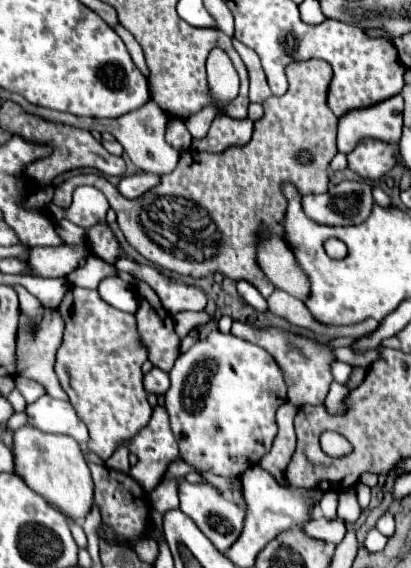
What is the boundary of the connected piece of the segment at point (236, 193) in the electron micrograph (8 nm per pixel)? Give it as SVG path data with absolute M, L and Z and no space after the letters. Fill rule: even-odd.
M323 60L293 62L287 66L287 80L289 80L289 90L283 96L271 96L265 100L265 116L255 122L253 137L245 146L230 147L222 154L183 152L177 168L171 174L165 174L159 186L155 186L153 190L145 192L145 196L135 200L127 200L125 196L121 196L119 190L113 184L109 184L103 176L81 174L57 186L51 202L59 208L67 208L75 186L81 184L93 186L105 194L109 206L115 210L119 228L125 234L127 242L153 264L193 278L205 278L209 274L221 272L227 278L251 282L263 294L263 298L269 298L275 286L269 278L265 278L263 270L257 266L257 242L259 242L259 232L265 226L267 232L279 238L285 236L283 218L285 218L287 200L281 194L281 184L287 180L293 182L303 196L325 193L325 190L329 190L329 165L338 152L335 146L335 134L339 120L327 106L327 86L331 82L331 66ZM301 150L309 150L313 154L311 164L299 164L298 157Z

